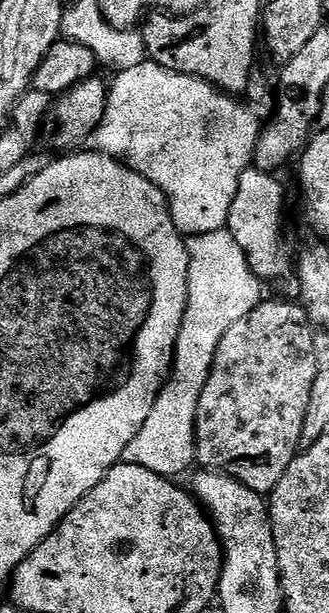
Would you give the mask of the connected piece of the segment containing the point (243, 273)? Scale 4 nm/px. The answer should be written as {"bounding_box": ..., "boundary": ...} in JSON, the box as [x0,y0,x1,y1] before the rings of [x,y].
{"bounding_box":[121,229,264,477],"boundary":[[[228,229],[189,236],[186,239],[186,251],[190,254],[188,301],[178,339],[174,342],[174,366],[170,368],[170,374],[162,384],[162,392],[152,405],[152,413],[148,413],[144,425],[140,425],[140,433],[136,433],[132,441],[128,441],[128,449],[124,449],[121,457],[123,463],[140,465],[140,469],[152,469],[152,473],[167,477],[178,477],[174,475],[182,475],[195,466],[196,409],[200,405],[200,393],[204,393],[204,385],[208,385],[208,373],[212,369],[212,361],[216,357],[220,337],[224,337],[224,333],[228,333],[229,327],[236,325],[240,317],[246,317],[248,313],[252,313],[252,309],[256,309],[264,299],[263,280],[254,274],[254,270],[248,265],[248,257],[244,257],[244,249],[236,245],[236,237],[232,237]]]}

